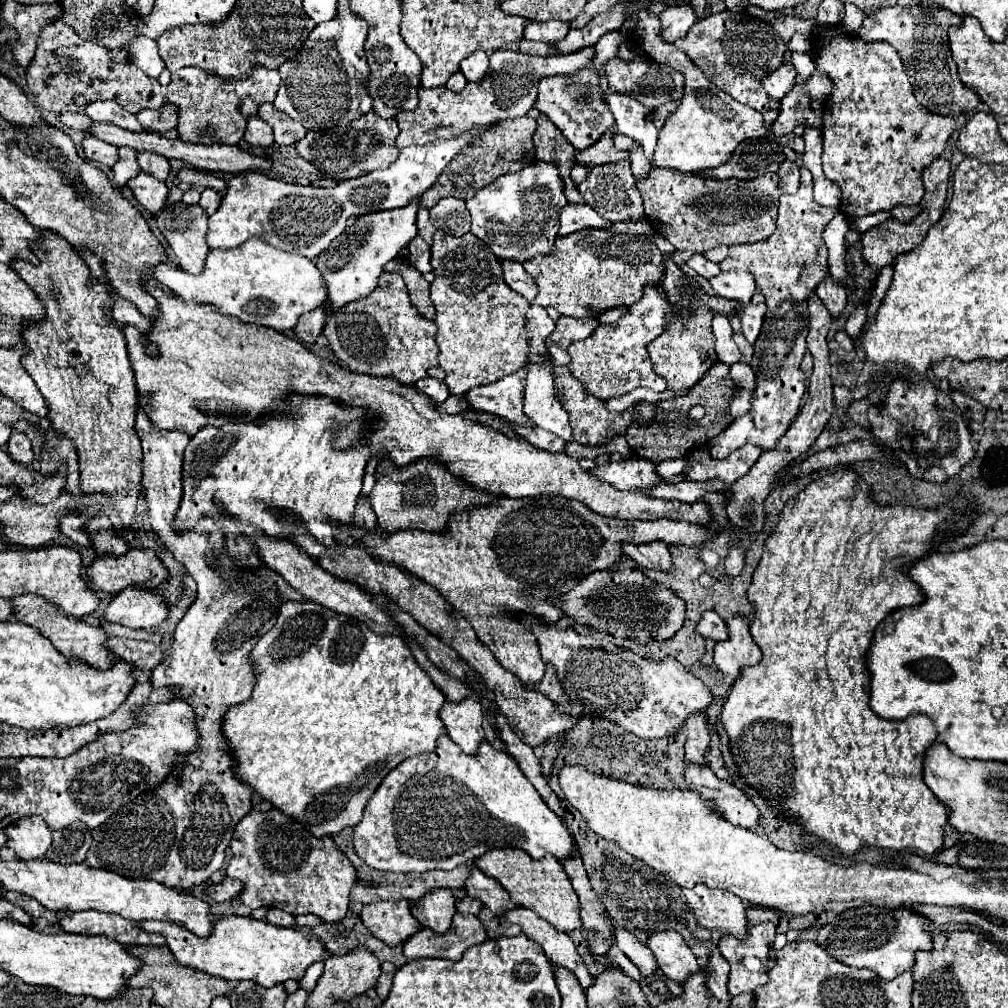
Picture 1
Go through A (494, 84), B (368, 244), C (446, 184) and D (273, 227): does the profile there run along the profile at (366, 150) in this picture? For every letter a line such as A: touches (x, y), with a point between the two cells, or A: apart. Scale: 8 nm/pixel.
A: touches (398, 134)
B: apart
C: apart
D: touches (370, 171)

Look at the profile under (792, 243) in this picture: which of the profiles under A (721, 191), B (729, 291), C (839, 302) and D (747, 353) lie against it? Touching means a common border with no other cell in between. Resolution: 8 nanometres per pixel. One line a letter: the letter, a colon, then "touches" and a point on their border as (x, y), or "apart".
A: touches (769, 235)
B: touches (747, 272)
C: touches (821, 284)
D: touches (752, 354)

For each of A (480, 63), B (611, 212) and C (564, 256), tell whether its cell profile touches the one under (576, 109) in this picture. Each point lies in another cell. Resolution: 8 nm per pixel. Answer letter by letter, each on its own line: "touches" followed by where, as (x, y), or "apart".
A: apart
B: apart
C: apart

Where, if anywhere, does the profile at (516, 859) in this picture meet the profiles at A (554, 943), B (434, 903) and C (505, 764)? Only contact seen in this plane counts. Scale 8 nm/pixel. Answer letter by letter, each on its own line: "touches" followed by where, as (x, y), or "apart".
A: touches (543, 918)
B: apart
C: touches (520, 849)

